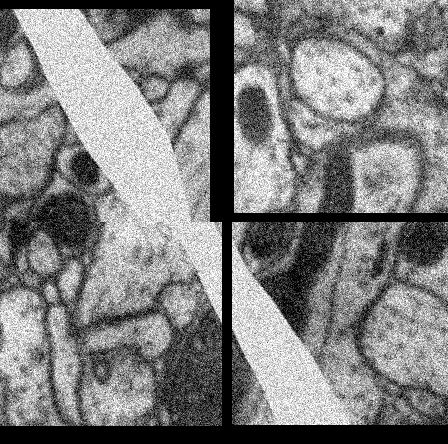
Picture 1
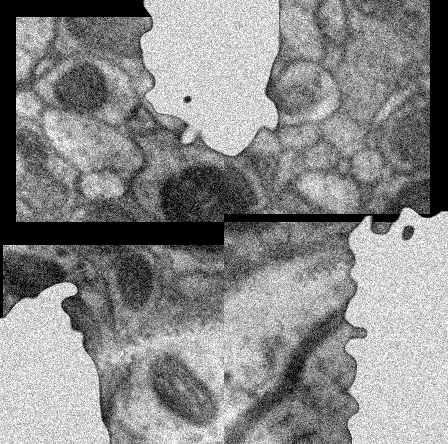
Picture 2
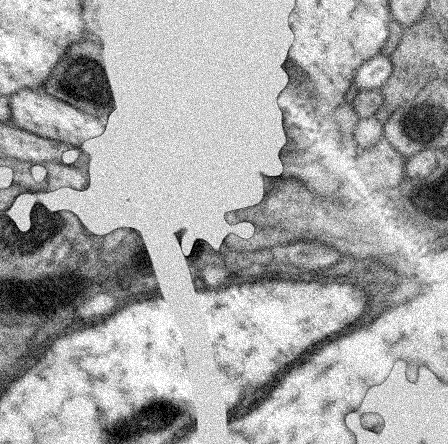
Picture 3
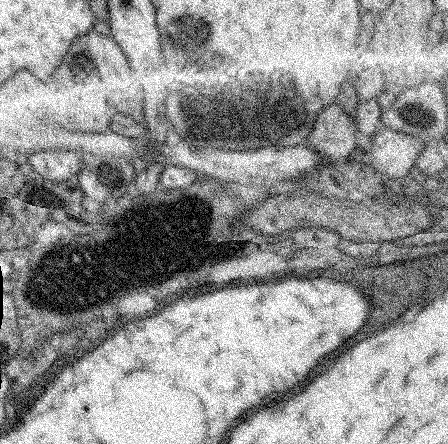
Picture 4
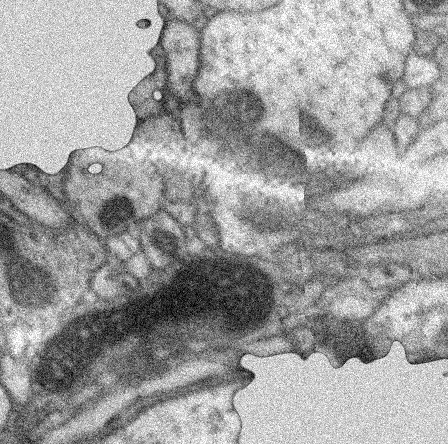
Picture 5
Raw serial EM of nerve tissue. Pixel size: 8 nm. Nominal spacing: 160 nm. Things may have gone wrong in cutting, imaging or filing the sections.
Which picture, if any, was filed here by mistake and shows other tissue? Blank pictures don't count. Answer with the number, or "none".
1

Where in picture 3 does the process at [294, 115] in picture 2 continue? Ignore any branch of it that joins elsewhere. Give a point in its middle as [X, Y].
[378, 73]

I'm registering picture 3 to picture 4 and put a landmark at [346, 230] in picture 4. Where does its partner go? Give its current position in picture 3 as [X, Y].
[360, 250]

